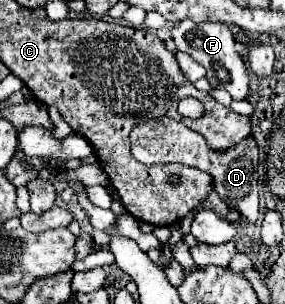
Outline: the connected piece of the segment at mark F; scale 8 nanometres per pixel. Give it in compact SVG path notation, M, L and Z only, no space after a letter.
M185 18L185 20L181 20L173 26L171 34L173 34L177 50L189 54L191 58L195 58L207 70L207 80L211 82L213 88L227 90L233 96L233 100L245 100L247 98L247 94L249 94L247 68L245 68L243 58L237 52L235 38L233 38L231 30L227 28L227 24L223 24L223 22L195 24L195 22Z

